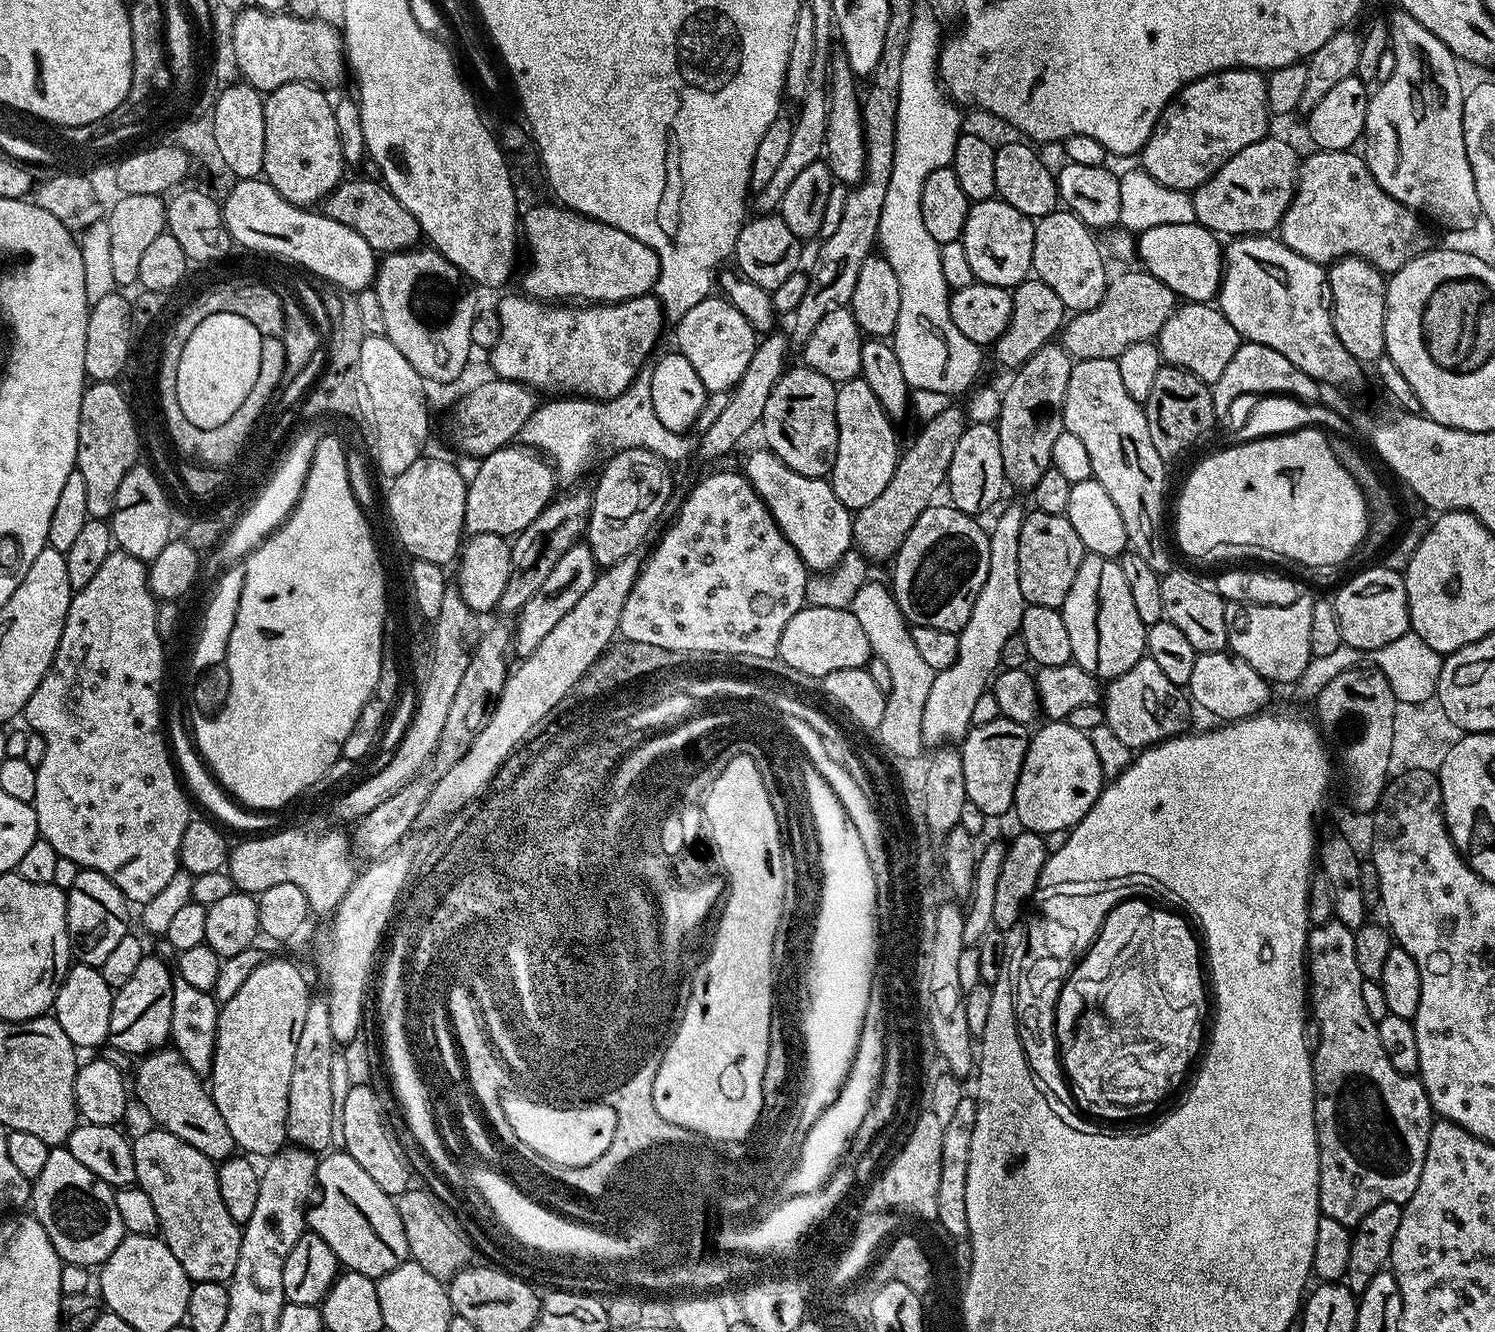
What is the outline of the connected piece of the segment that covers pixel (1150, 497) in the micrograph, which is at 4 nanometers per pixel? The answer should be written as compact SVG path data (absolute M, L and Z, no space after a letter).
M1090 358L1073 363L1064 399L1064 431L1077 436L1090 454L1092 479L1103 486L1114 506L1118 506L1131 551L1138 553L1150 570L1171 572L1174 561L1168 557L1160 529L1164 524L1166 462L1154 450L1141 401L1130 398L1115 360Z

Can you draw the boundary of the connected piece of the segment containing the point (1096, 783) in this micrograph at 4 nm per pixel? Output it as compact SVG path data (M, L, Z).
M1066 722L1042 724L1035 729L1037 732L1031 733L1022 770L1018 774L1014 816L1020 819L1019 827L1030 832L1069 831L1088 813L1090 806L1094 806L1106 778L1098 754L1094 754L1094 746L1090 746L1088 733L1074 730L1074 726Z

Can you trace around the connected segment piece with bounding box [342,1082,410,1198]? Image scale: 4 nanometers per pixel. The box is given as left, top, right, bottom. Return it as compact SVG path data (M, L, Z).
M368 1082L351 1085L349 1093L346 1094L343 1107L343 1137L345 1138L343 1151L348 1152L350 1158L354 1158L354 1162L358 1162L358 1166L362 1166L362 1170L366 1170L370 1178L374 1178L374 1182L378 1182L379 1188L386 1195L395 1198L409 1191L409 1164L404 1160L399 1146L396 1145L387 1118L383 1116L381 1107L377 1107Z

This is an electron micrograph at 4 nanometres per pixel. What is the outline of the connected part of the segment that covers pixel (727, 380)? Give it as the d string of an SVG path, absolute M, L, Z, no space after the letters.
M713 294L698 302L698 306L690 306L682 319L675 321L675 347L694 366L698 378L702 378L705 393L731 392L732 387L746 374L750 366L750 358L754 358L754 350L758 343L758 334L734 310L732 303L723 295Z

